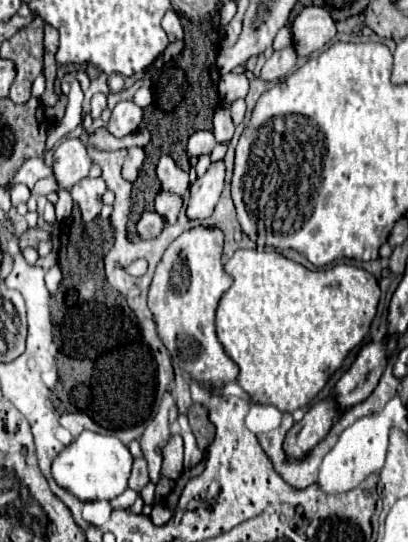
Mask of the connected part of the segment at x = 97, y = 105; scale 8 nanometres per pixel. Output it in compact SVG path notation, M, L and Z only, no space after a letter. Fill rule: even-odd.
M93 95L91 97L91 117L97 119L101 115L101 111L107 107L107 97L105 95Z

